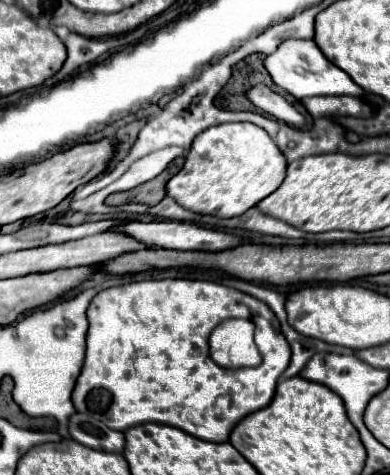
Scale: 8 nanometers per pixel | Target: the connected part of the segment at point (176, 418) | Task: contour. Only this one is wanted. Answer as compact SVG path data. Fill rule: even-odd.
M162 279L110 287L92 299L88 321L86 361L76 381L72 403L78 413L86 413L114 431L126 431L154 421L178 427L202 441L224 443L230 437L230 429L234 429L242 417L264 409L272 401L278 379L290 363L290 345L286 337L282 337L272 309L256 297L214 281ZM228 319L250 319L256 325L256 341L262 353L262 363L258 367L224 369L212 361L208 337Z

